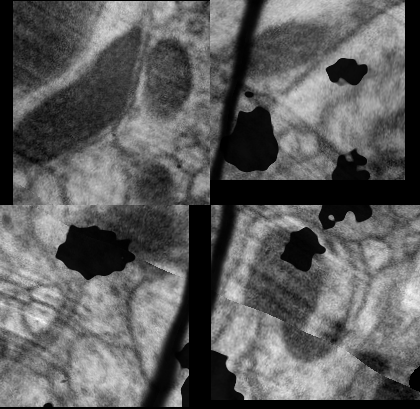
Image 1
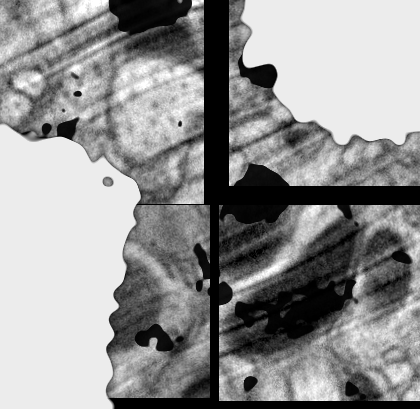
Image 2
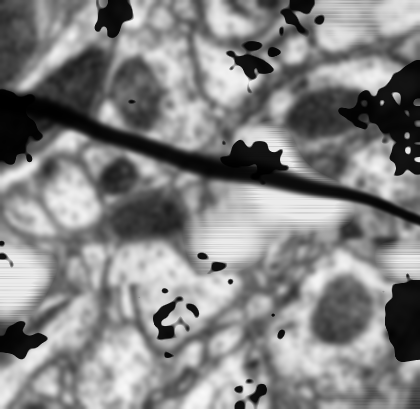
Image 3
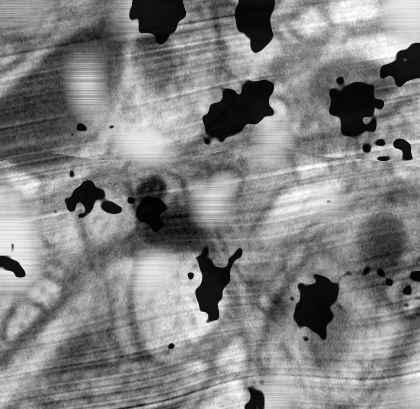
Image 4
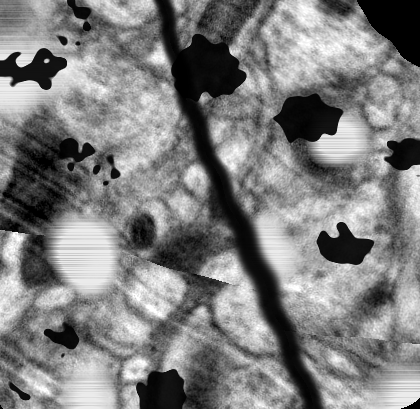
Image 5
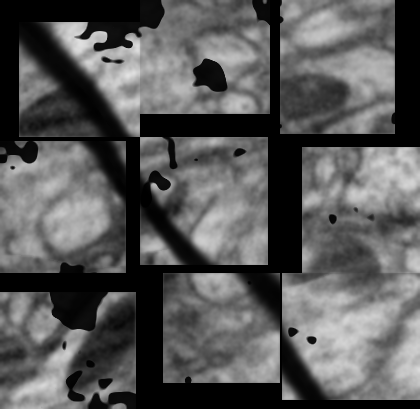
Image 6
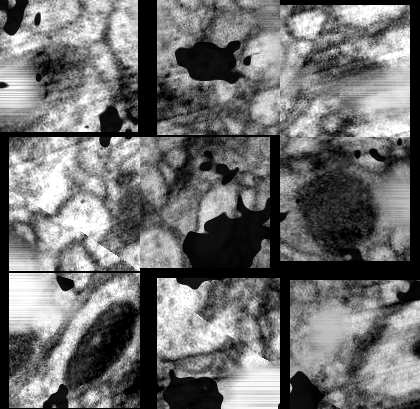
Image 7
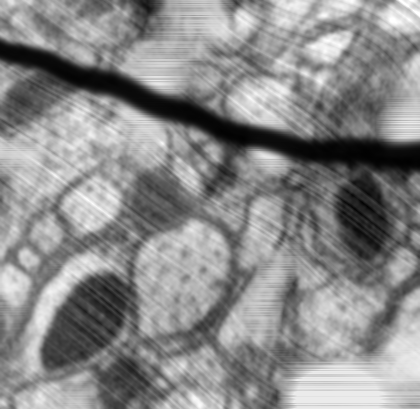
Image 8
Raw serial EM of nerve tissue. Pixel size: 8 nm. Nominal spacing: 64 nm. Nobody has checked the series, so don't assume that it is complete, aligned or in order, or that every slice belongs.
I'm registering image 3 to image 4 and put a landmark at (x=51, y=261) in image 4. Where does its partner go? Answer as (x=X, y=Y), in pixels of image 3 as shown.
(x=32, y=248)

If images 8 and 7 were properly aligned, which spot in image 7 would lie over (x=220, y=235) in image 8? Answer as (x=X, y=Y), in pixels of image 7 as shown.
(x=172, y=240)

